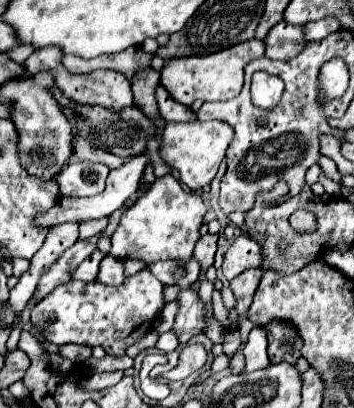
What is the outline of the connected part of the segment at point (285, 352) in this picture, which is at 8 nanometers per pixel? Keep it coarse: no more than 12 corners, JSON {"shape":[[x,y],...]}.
{"shape":[[295,324],[265,326],[269,360],[295,364],[303,348]]}

